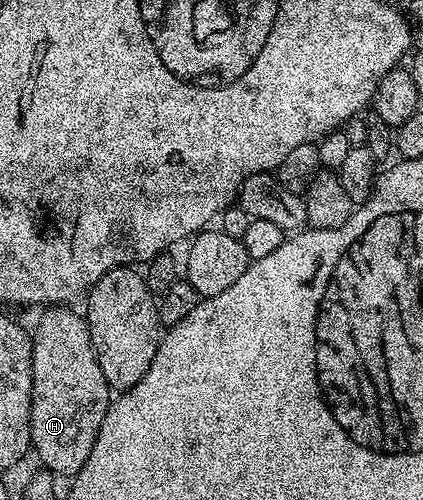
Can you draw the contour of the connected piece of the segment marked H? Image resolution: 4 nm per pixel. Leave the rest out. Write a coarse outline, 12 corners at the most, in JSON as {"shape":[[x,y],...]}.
{"shape":[[72,308],[33,328],[30,441],[73,477],[112,402]]}

